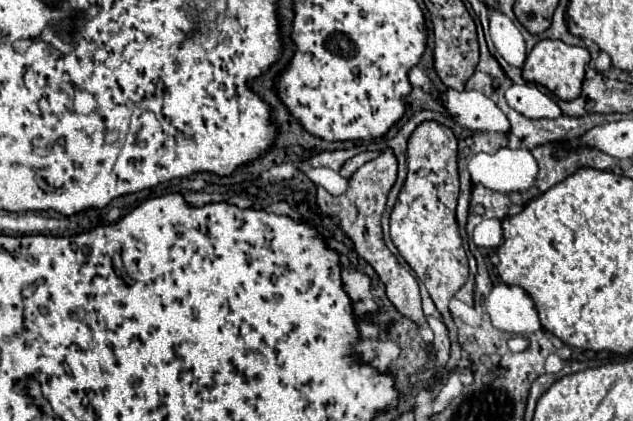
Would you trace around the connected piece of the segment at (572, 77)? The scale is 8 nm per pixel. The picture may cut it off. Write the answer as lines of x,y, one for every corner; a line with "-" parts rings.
542,39
540,43
534,45
530,55
526,57
526,63
522,67
522,77
530,83
544,85
562,101
572,101
580,95
580,87
584,81
584,69
588,65
588,61
590,61
590,53
586,47
574,47
574,45
566,45
562,41

